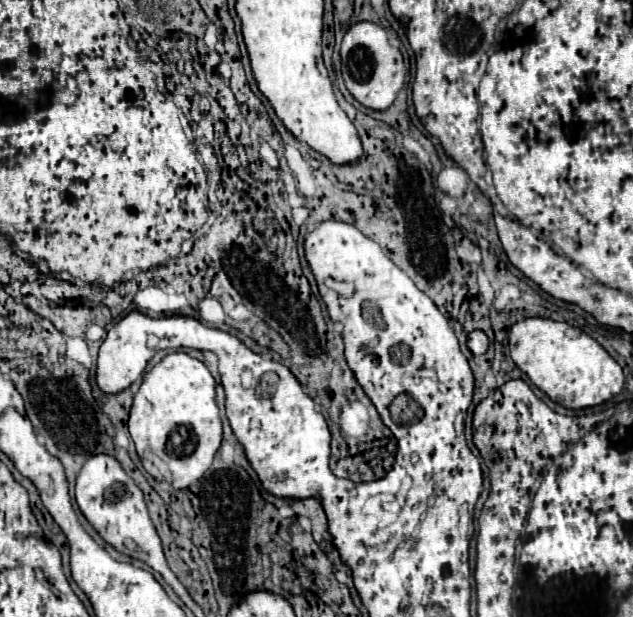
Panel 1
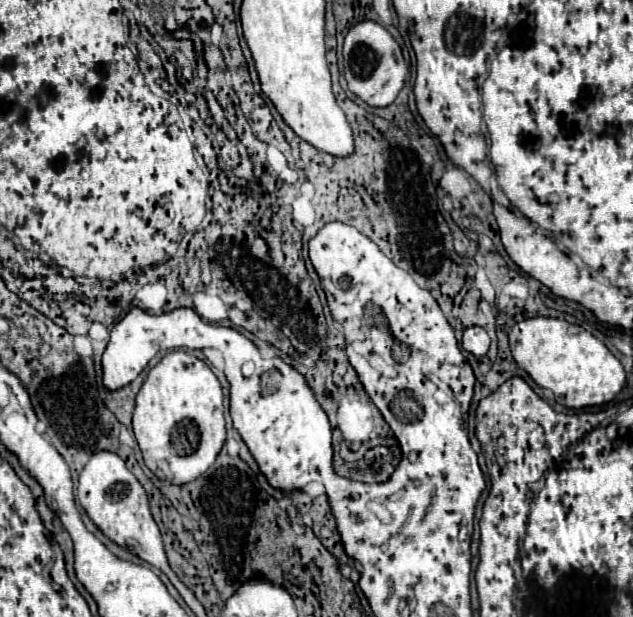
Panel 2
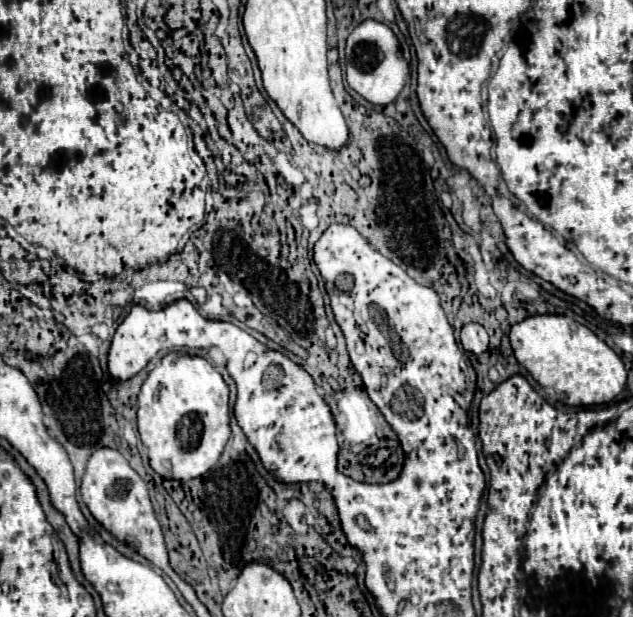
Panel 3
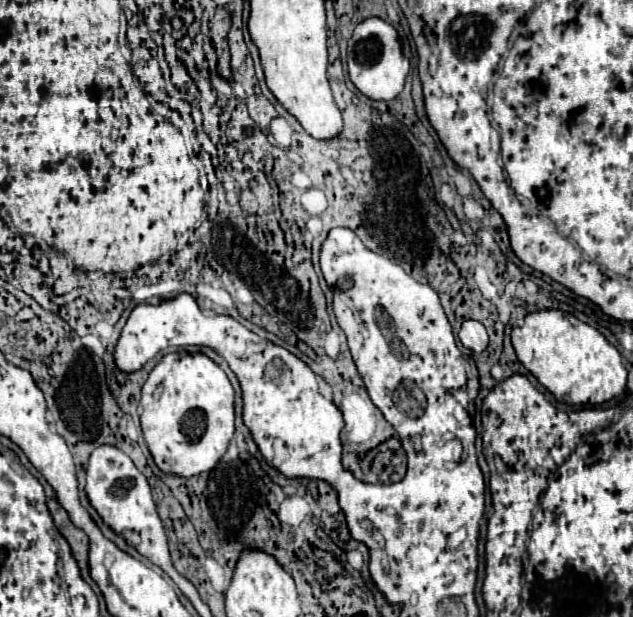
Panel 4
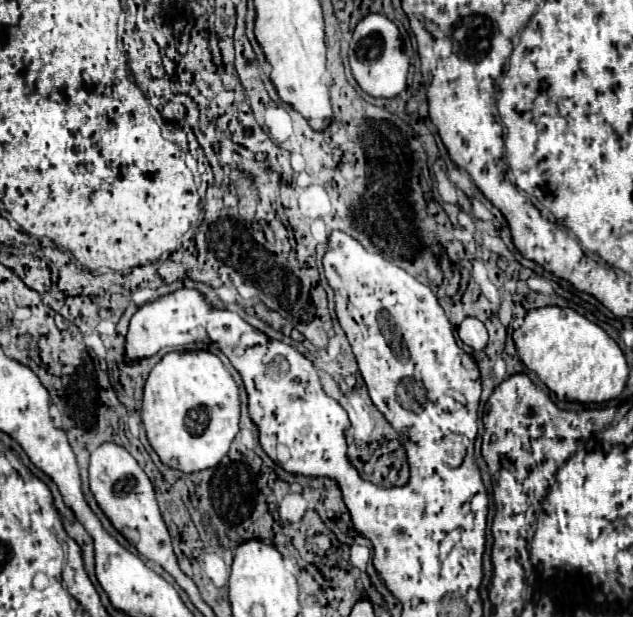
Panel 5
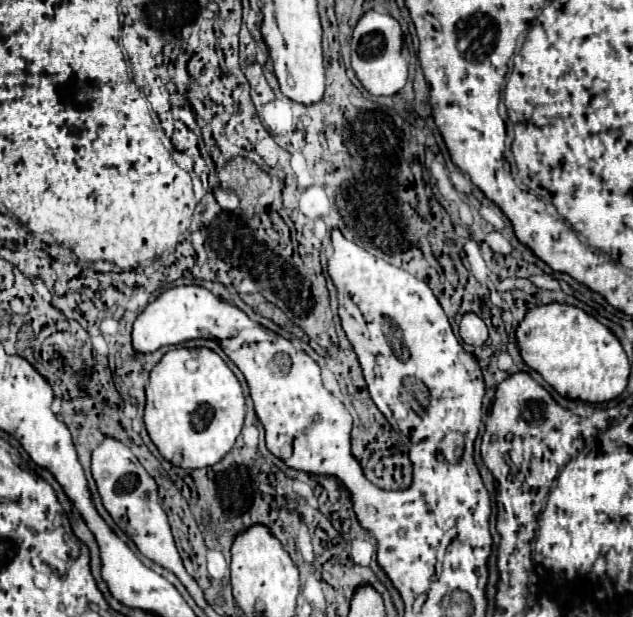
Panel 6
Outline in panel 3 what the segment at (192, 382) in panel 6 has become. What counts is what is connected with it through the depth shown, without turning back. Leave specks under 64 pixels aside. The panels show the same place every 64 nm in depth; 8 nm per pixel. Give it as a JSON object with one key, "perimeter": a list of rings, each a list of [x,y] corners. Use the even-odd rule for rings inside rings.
{"perimeter":[[[170,352],[148,374],[138,394],[138,430],[148,448],[150,466],[172,480],[192,480],[208,472],[230,438],[230,388],[202,356]]]}

